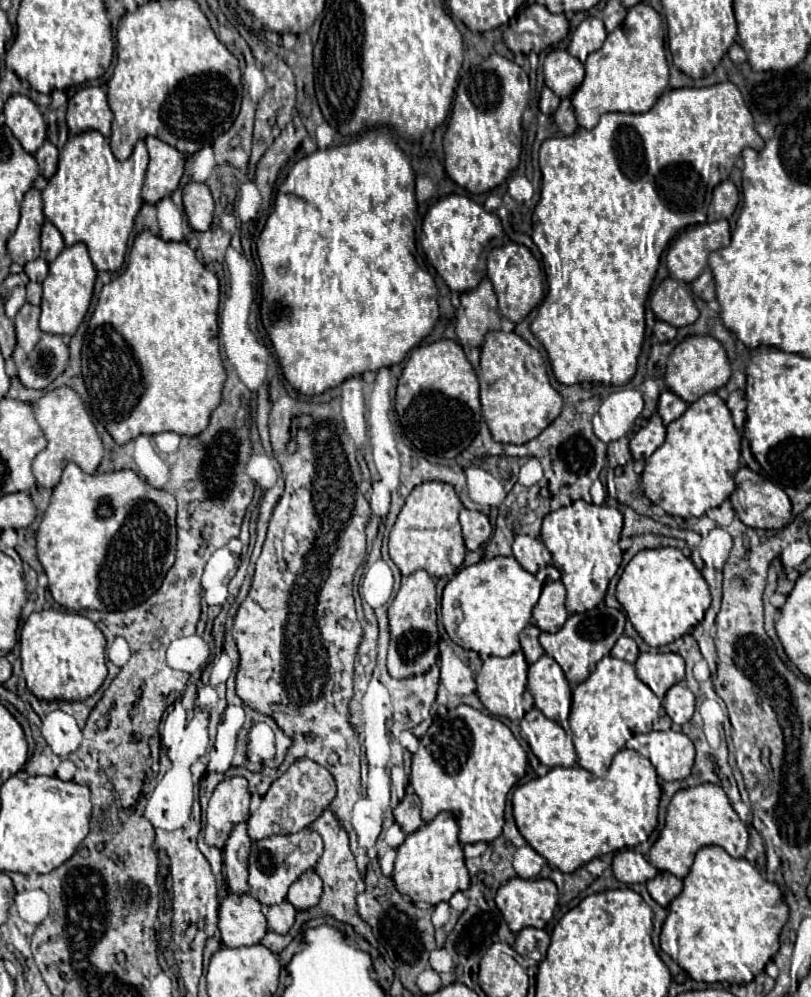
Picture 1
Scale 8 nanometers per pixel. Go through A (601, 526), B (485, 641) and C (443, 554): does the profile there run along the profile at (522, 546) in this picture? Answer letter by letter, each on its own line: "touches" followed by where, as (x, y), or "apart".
A: touches (547, 549)
B: touches (522, 566)
C: apart

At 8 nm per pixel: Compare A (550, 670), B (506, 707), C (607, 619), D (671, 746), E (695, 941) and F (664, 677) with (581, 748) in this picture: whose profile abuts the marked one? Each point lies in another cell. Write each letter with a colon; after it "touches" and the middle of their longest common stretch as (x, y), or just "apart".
A: touches (570, 704)
B: apart
C: touches (593, 671)
D: touches (635, 734)
E: apart
F: touches (645, 683)

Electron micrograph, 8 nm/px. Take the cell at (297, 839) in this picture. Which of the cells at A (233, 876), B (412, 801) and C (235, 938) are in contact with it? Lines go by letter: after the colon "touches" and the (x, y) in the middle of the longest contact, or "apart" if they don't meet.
A: touches (247, 869)
B: apart
C: touches (257, 900)

